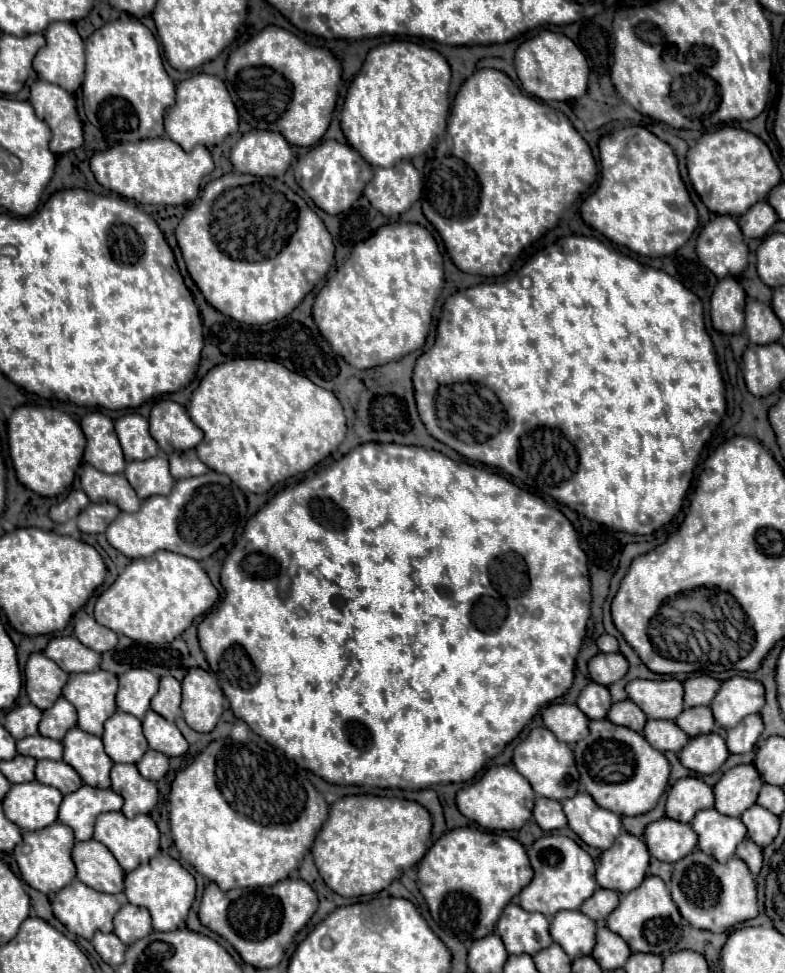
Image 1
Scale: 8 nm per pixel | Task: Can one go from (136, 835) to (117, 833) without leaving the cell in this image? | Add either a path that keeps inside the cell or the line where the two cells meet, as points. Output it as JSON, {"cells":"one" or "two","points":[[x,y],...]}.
{"cells":"one","points":[[126,839]]}

